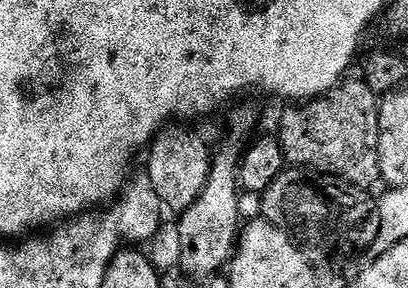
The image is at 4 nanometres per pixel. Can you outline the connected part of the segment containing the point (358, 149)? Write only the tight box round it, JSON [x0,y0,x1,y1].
[278,79,380,189]

